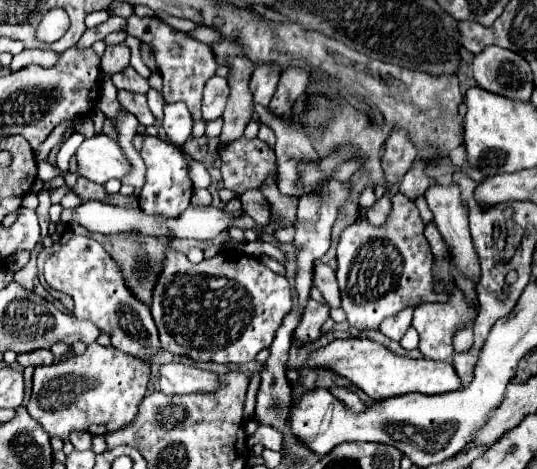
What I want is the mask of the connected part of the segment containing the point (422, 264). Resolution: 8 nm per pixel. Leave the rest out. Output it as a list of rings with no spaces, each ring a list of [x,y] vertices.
[[[397,192],[393,196],[393,210],[391,220],[387,220],[385,228],[371,228],[365,220],[355,222],[347,226],[341,232],[339,244],[337,244],[337,280],[341,288],[341,308],[347,314],[347,322],[357,330],[379,330],[381,322],[389,316],[395,316],[403,308],[417,304],[425,298],[425,302],[443,302],[447,300],[445,294],[439,294],[433,290],[433,254],[429,248],[427,238],[423,236],[423,220],[419,216],[419,210],[415,208],[415,202],[409,200],[405,194]]]

